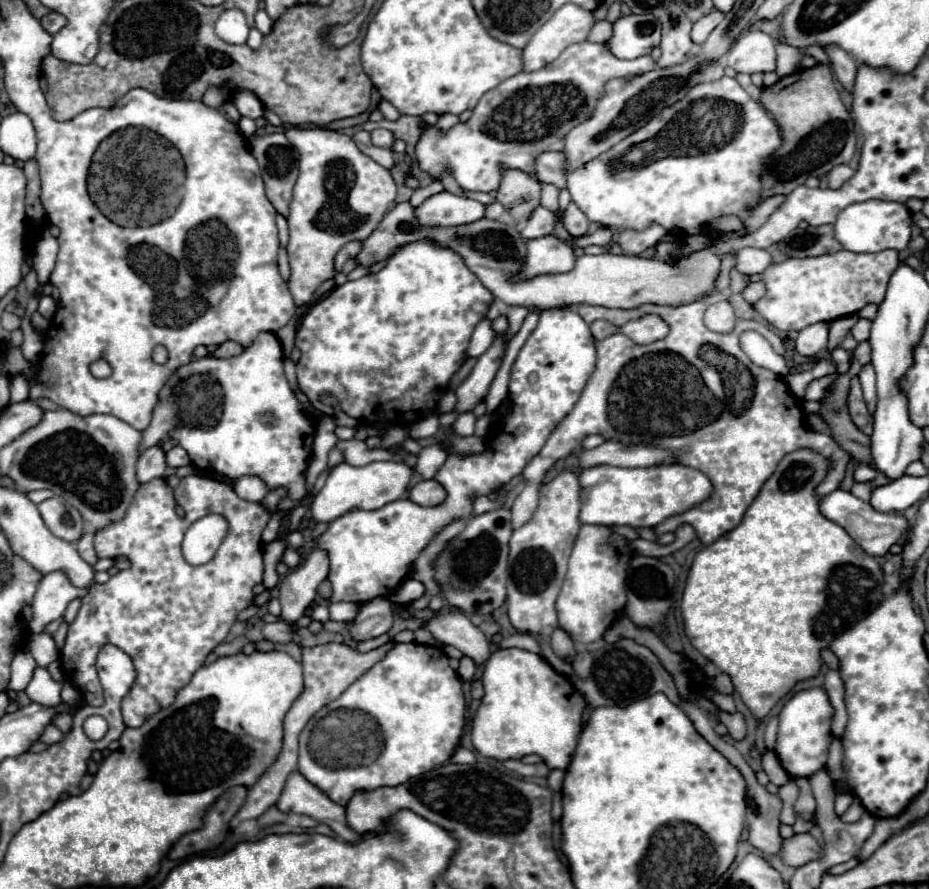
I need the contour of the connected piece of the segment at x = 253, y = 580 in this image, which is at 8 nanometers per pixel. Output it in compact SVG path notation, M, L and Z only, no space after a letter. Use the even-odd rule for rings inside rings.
M201 474L185 476L179 480L179 486L175 490L165 482L165 478L155 478L147 484L141 484L135 492L131 508L127 508L127 516L123 516L123 520L117 520L117 524L109 524L107 528L95 532L97 556L131 556L133 566L129 570L117 572L105 584L93 584L89 588L89 592L81 598L81 610L75 622L69 626L67 642L61 650L61 660L67 660L69 678L77 684L85 704L89 702L89 706L101 706L103 696L101 684L97 684L95 658L101 646L113 644L127 652L137 668L137 686L125 696L121 704L125 724L141 726L157 710L167 708L175 700L177 692L187 686L191 676L205 664L209 652L225 640L237 614L253 602L253 586L263 580L261 532L267 522L269 514L261 508L261 504L241 500L231 487L215 478ZM177 500L187 500L187 520L179 520L179 514L175 512ZM205 514L221 514L227 518L227 542L219 546L215 558L211 558L207 564L191 566L183 560L181 542L187 528Z

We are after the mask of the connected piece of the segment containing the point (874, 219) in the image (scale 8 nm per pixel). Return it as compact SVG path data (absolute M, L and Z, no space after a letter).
M867 200L841 210L833 224L833 230L835 240L839 240L841 246L851 252L881 252L887 248L903 250L911 240L911 212L905 208L905 204L899 202Z

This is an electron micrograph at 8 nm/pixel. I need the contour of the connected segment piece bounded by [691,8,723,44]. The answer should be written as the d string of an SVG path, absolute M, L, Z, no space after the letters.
M713 8L707 16L699 18L695 24L693 24L693 30L691 30L691 40L695 44L703 44L703 40L707 40L709 32L723 20L723 12L719 12L717 8Z

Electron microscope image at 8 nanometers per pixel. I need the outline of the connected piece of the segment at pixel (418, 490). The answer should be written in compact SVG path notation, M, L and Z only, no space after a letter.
M423 480L409 490L409 498L421 506L439 506L447 498L447 492L437 480Z

